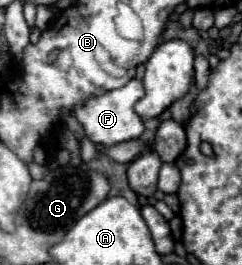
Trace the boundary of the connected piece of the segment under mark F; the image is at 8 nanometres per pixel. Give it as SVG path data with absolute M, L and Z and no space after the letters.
M133 78L123 88L109 90L109 92L105 92L101 96L89 96L81 106L73 108L73 116L83 126L85 136L91 142L103 142L103 144L111 146L111 144L135 140L135 138L139 138L143 134L143 122L133 110L135 102L141 96L143 96L143 84L137 78Z

